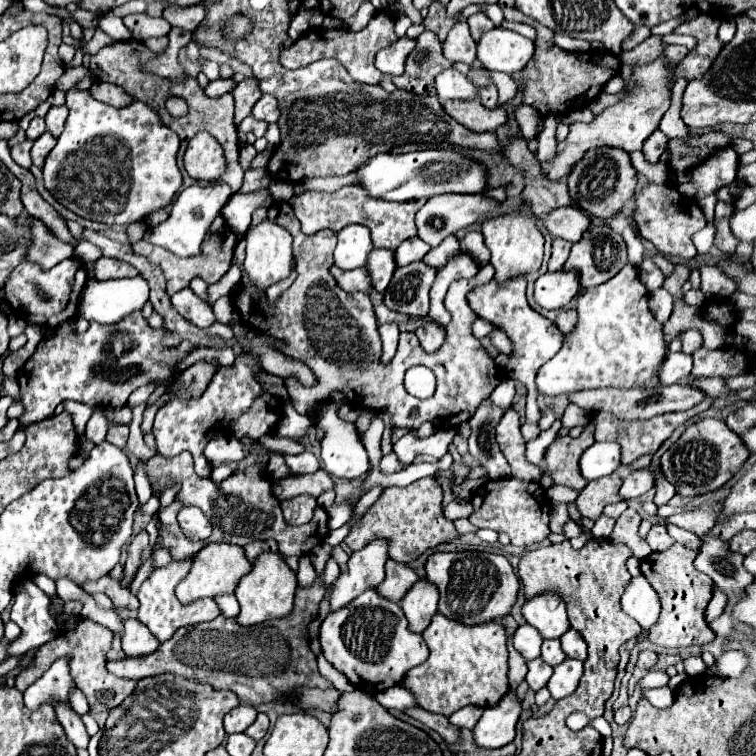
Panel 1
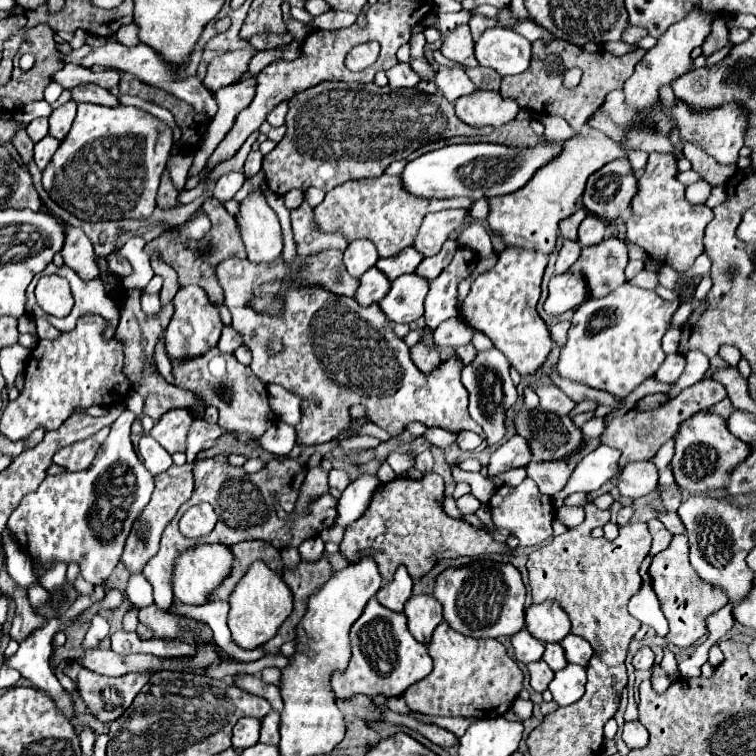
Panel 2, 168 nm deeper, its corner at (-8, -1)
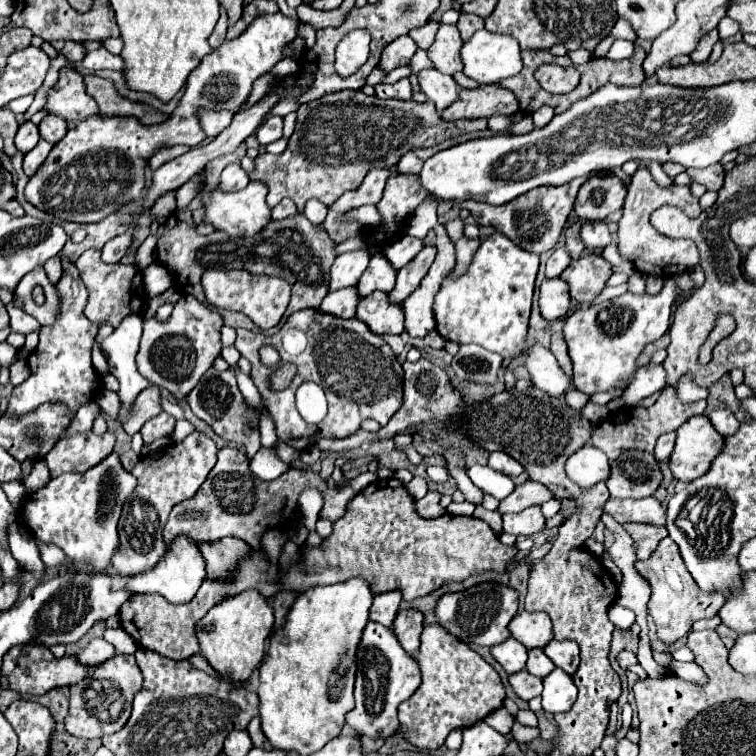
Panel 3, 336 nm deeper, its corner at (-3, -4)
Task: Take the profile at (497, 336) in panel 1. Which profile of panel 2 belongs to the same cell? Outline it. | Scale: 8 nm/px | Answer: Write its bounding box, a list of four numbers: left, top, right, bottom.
[472,331,494,351]

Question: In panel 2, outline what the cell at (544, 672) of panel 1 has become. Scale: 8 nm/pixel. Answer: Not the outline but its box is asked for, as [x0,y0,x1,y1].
[528,661,554,693]

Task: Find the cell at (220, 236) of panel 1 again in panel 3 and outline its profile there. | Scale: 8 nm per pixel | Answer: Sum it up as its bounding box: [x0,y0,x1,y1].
[155,212,335,316]

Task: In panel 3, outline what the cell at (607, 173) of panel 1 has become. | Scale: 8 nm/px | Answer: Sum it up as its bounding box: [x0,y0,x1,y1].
[573,176,627,222]

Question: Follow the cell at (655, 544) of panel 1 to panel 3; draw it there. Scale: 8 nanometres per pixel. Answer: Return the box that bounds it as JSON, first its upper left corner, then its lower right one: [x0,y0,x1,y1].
[623,522,667,560]

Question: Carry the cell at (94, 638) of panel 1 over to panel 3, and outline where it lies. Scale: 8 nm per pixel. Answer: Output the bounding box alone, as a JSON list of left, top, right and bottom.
[65,654,141,738]

